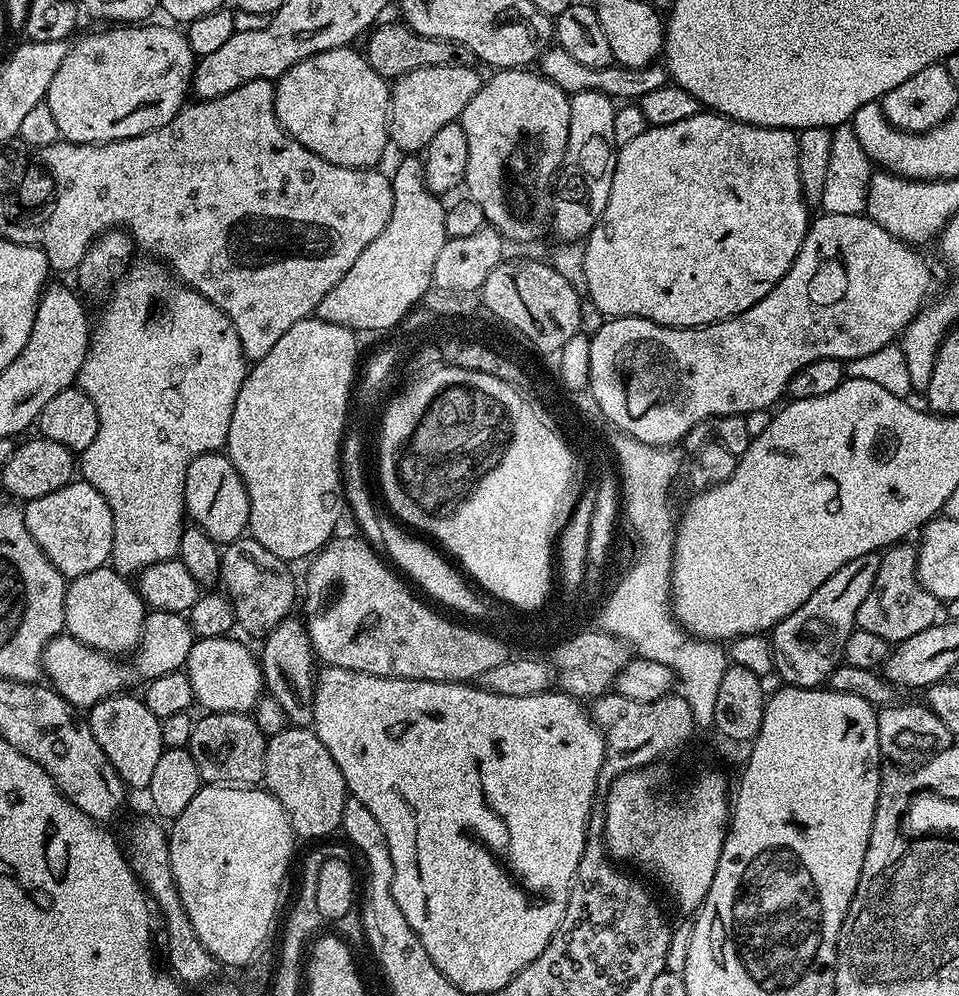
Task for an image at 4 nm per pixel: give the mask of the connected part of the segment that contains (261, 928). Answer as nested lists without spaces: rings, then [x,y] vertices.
[[[202,786],[194,794],[190,806],[171,821],[168,837],[170,866],[182,906],[190,914],[194,934],[210,950],[217,965],[229,964],[235,970],[243,969],[257,959],[260,947],[276,920],[280,908],[280,887],[292,860],[298,837],[292,831],[292,823],[271,792],[260,786]]]

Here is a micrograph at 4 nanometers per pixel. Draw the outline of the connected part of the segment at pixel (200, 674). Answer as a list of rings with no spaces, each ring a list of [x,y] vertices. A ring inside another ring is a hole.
[[[228,636],[193,639],[183,671],[188,674],[192,698],[197,705],[210,712],[251,713],[265,691],[264,674],[255,651],[251,652],[240,640]]]

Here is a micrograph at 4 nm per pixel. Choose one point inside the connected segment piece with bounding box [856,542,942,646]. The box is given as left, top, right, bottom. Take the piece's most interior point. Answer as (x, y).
(897, 607)

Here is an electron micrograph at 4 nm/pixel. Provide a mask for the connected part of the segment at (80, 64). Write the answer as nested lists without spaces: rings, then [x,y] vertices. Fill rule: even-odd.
[[[144,22],[139,26],[108,26],[105,32],[92,32],[69,47],[66,58],[62,58],[62,66],[58,66],[50,82],[46,97],[50,114],[54,114],[54,122],[58,122],[63,139],[71,144],[109,144],[134,138],[158,130],[158,126],[166,126],[166,122],[185,107],[198,58],[188,44],[187,35],[179,27],[152,23],[156,22]]]

